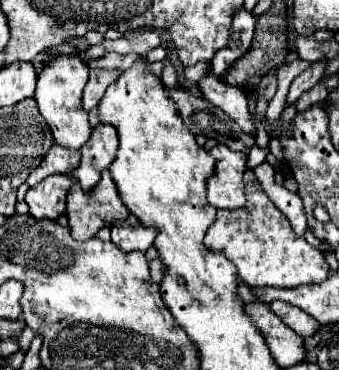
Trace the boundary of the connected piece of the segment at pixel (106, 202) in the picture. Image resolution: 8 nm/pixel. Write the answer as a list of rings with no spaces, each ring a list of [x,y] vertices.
[[[103,171],[103,177],[99,179],[99,185],[95,185],[95,189],[91,191],[83,191],[81,185],[73,183],[69,193],[67,193],[67,217],[69,217],[69,229],[73,239],[77,241],[87,241],[91,239],[101,227],[111,225],[113,221],[125,221],[129,215],[127,205],[123,205],[119,191],[115,189],[115,181],[111,181],[109,171]]]

